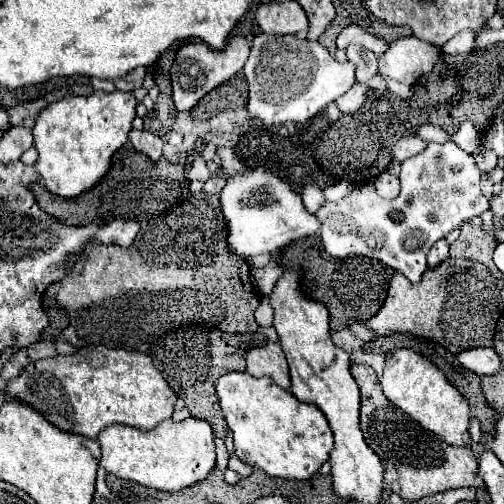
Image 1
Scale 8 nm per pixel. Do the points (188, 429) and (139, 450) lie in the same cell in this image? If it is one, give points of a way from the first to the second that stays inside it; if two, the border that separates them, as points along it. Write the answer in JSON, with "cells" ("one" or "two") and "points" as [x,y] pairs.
{"cells":"one","points":[[153,455]]}

